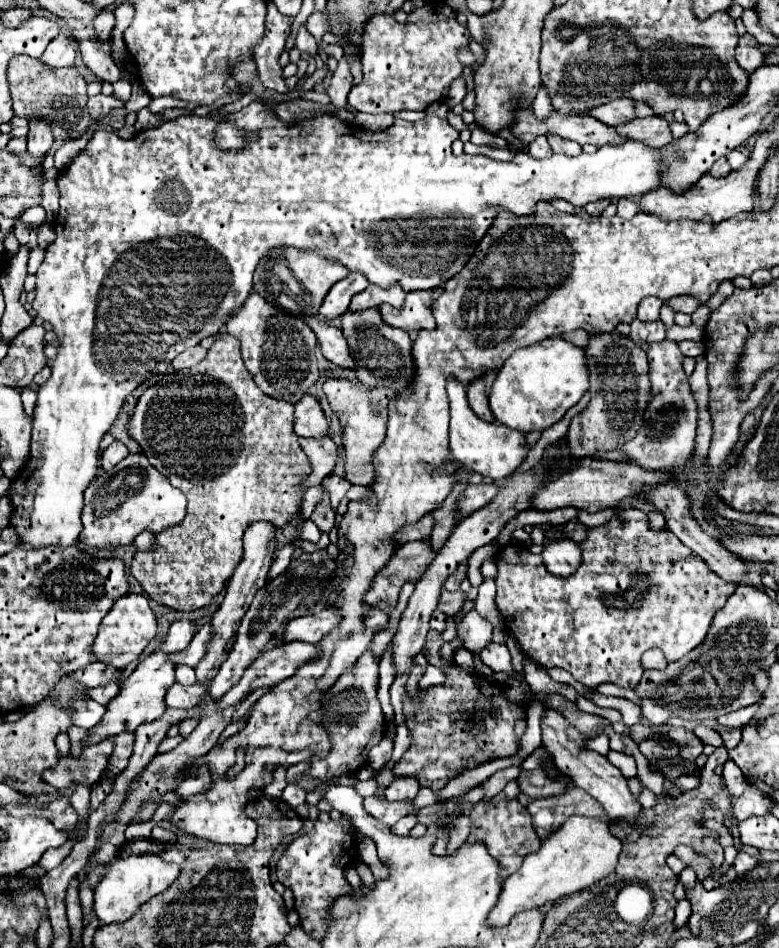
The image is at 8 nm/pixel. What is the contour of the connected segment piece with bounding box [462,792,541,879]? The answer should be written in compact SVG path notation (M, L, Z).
M503 792L493 797L488 803L483 800L475 805L463 803L462 813L473 820L469 841L485 841L491 857L501 865L501 879L507 879L509 875L513 875L521 867L523 859L529 853L535 853L541 845L533 829L529 811L520 804L518 799L507 800Z

